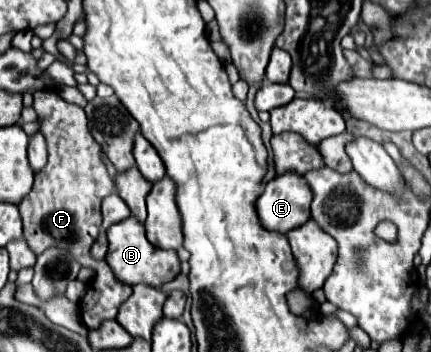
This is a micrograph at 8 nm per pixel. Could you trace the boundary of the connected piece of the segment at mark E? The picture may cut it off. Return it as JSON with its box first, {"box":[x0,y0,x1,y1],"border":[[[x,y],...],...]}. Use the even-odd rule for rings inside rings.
{"box":[255,173,311,233],"border":[[[285,173],[265,185],[263,195],[255,201],[259,223],[267,231],[287,233],[311,219],[311,189],[297,173]]]}

